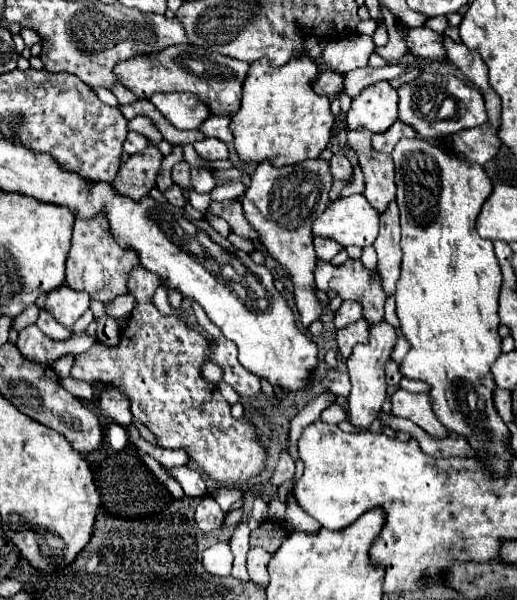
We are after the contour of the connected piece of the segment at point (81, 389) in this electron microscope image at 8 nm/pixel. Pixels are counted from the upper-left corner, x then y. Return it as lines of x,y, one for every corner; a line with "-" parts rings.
71,376
61,378
59,382
61,382
61,386
63,386
67,392
71,392
73,396
77,396
77,398
81,398
81,400
93,400
93,388
91,388
89,384
85,384
85,382
81,382
81,380
75,380
75,378
71,378

